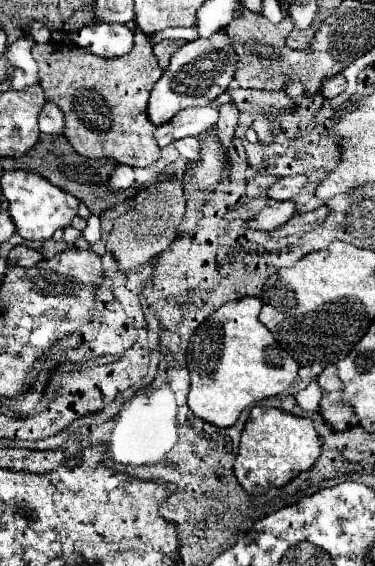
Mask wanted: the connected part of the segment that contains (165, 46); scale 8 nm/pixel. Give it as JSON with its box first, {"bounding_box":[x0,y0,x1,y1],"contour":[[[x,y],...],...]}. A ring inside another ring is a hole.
{"bounding_box":[153,39,185,71],"contour":[[[165,39],[165,41],[161,41],[159,45],[153,47],[153,53],[155,53],[155,57],[159,59],[159,67],[161,67],[163,71],[167,69],[171,55],[173,55],[183,43],[185,43],[183,39]]]}

